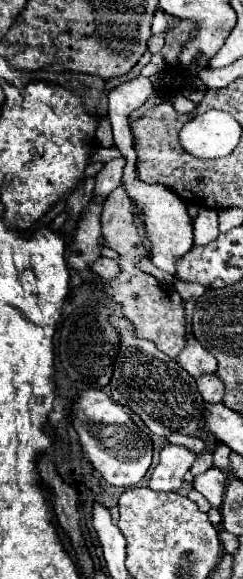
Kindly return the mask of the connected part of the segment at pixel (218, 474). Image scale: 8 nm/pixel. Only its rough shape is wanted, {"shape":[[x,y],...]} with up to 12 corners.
{"shape":[[209,468],[195,478],[193,488],[213,508],[219,508],[227,478]]}

